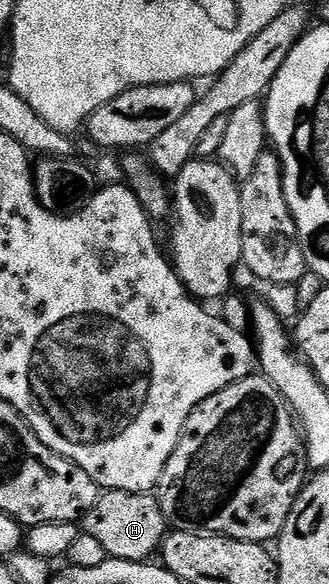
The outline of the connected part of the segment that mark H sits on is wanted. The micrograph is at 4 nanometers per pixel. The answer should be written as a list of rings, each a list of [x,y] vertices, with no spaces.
[[[105,490],[98,495],[92,510],[85,513],[83,531],[91,534],[91,538],[96,538],[110,558],[145,562],[158,555],[167,535],[167,521],[156,495],[148,492]]]

